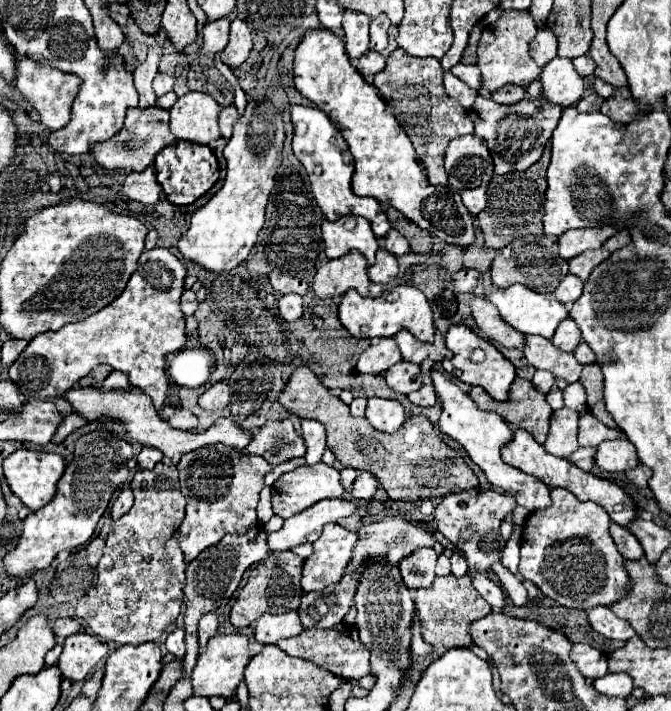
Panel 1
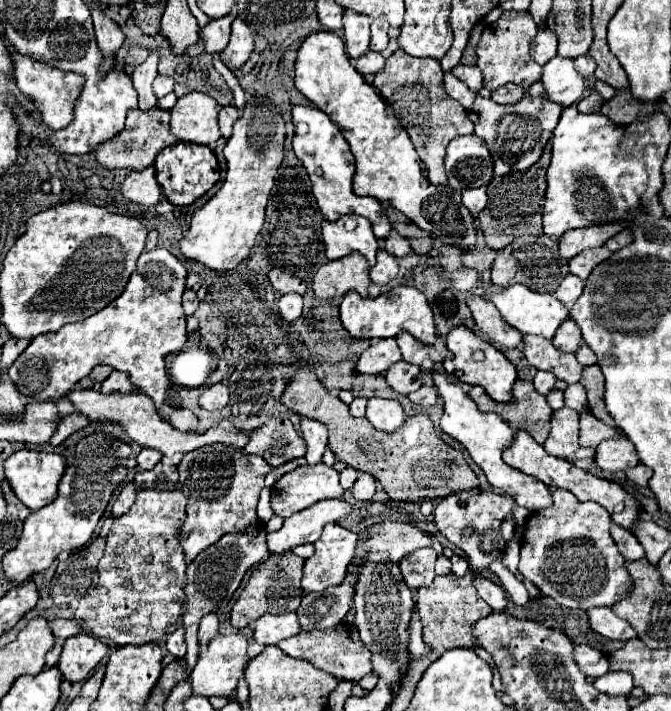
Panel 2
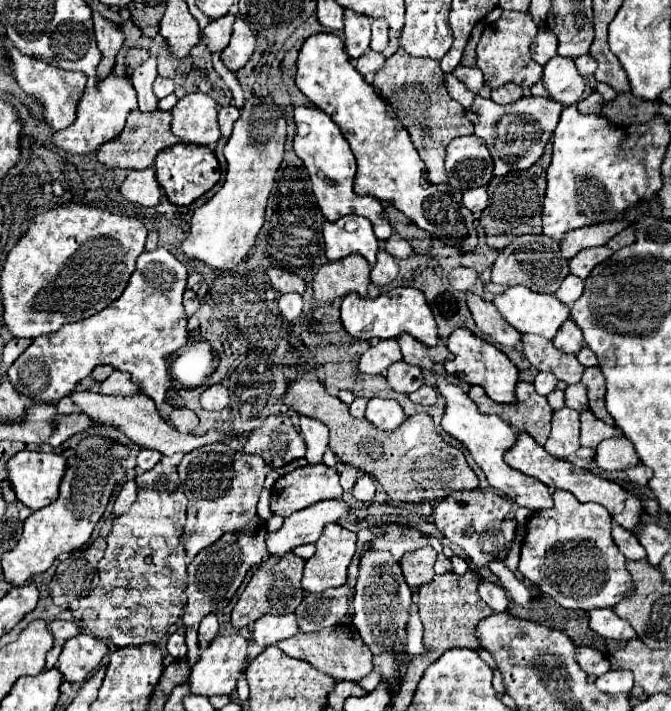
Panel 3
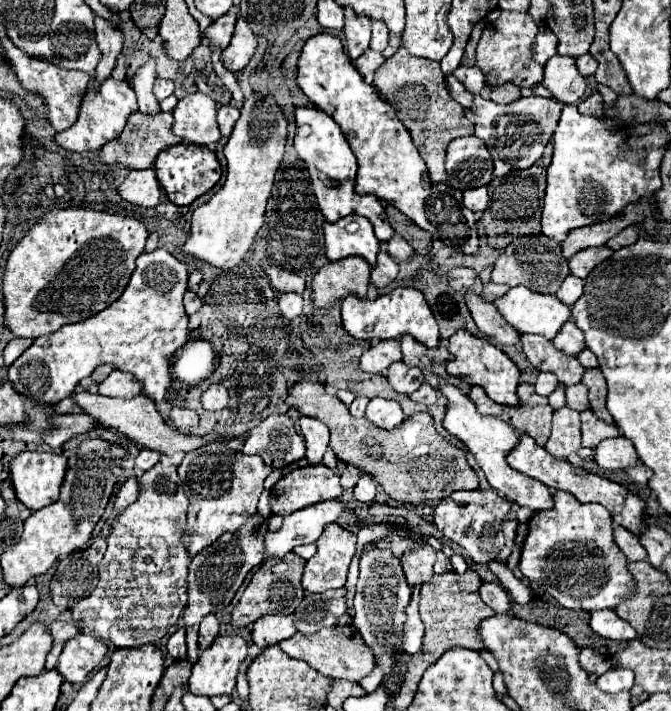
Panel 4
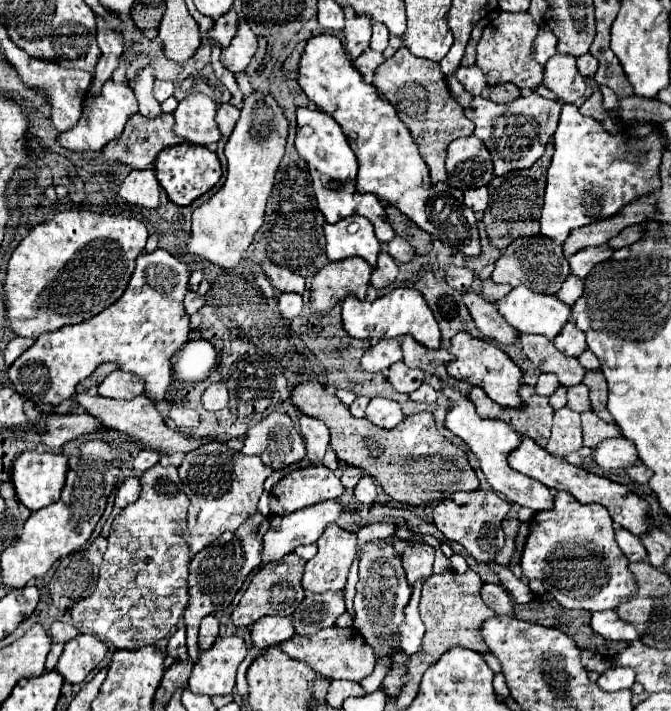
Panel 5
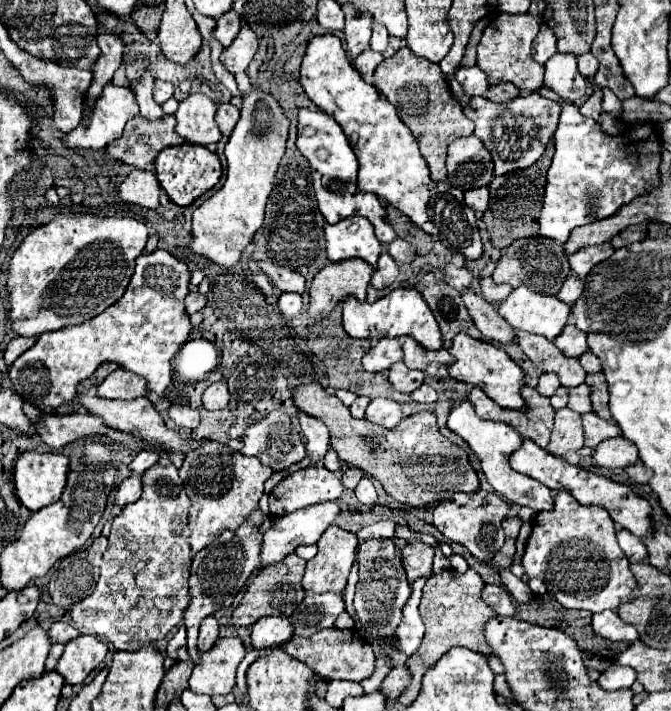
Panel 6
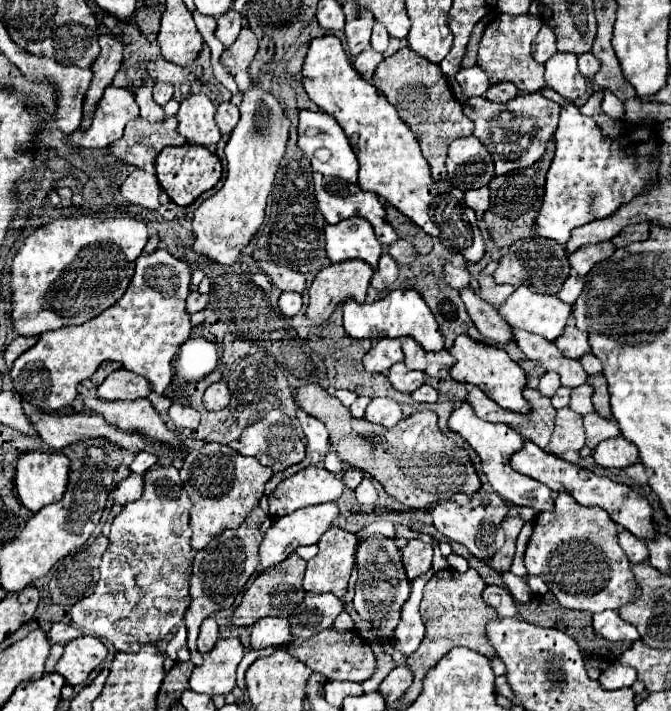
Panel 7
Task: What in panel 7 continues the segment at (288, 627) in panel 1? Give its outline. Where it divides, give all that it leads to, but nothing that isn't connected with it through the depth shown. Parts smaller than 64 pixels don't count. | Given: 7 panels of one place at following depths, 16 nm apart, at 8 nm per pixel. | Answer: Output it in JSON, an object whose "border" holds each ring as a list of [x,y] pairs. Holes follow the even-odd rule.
{"border":[[[262,618],[252,626],[250,648],[262,650],[268,646],[280,646],[290,640],[292,640],[292,636],[290,636],[286,618]]]}

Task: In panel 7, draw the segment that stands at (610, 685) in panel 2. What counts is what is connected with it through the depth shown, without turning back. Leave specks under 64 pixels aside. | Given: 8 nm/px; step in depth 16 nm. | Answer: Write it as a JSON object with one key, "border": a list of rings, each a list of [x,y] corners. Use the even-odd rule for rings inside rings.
{"border":[[[620,662],[610,664],[600,676],[600,684],[604,684],[604,688],[608,688],[608,690],[628,688],[634,684],[634,680],[636,680],[636,670],[632,666],[620,664]]]}

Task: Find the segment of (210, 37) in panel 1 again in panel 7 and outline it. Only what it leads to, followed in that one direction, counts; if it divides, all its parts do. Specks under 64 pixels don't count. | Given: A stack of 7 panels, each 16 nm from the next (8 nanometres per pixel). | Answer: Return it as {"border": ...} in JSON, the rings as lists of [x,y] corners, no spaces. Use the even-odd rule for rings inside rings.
{"border":[[[230,8],[226,14],[222,14],[222,16],[218,18],[216,36],[220,38],[220,42],[222,42],[224,46],[232,46],[234,40],[238,38],[238,34],[240,34],[240,30],[246,28],[246,26],[248,26],[246,18],[244,18],[240,12],[236,12],[234,8]]]}

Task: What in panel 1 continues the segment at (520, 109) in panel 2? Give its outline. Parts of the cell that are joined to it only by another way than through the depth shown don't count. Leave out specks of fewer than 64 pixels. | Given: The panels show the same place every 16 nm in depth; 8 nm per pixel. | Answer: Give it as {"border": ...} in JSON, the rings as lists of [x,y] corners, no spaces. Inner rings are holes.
{"border":[[[480,94],[476,96],[474,106],[468,110],[468,116],[476,126],[476,136],[486,140],[488,150],[492,152],[494,172],[500,176],[512,170],[528,170],[534,162],[538,162],[546,142],[550,140],[560,120],[560,114],[562,114],[562,106],[556,106],[542,98],[534,98],[534,100],[524,98],[522,106],[520,102],[504,106]]]}

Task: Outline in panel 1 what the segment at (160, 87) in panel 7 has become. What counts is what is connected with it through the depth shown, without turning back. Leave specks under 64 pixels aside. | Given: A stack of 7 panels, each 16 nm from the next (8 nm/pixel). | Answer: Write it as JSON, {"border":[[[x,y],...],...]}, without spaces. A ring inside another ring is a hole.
{"border":[[[158,74],[154,78],[154,92],[156,92],[156,96],[164,96],[164,94],[172,92],[172,86],[174,86],[174,78],[172,76]]]}

